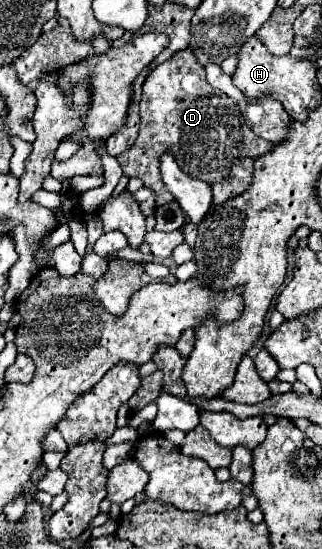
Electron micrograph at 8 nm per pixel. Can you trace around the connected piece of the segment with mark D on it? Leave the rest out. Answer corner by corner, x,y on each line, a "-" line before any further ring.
190,49
174,53
146,77
142,85
140,117
142,123
136,143
116,159
128,177
138,177
144,181
144,187
154,189
158,205
172,201
172,195
158,175
158,157
164,149
174,153
184,173
204,181
220,181
240,157
254,159
272,149
270,141
256,137
252,129
248,129
234,99
206,83
205,69
198,65

